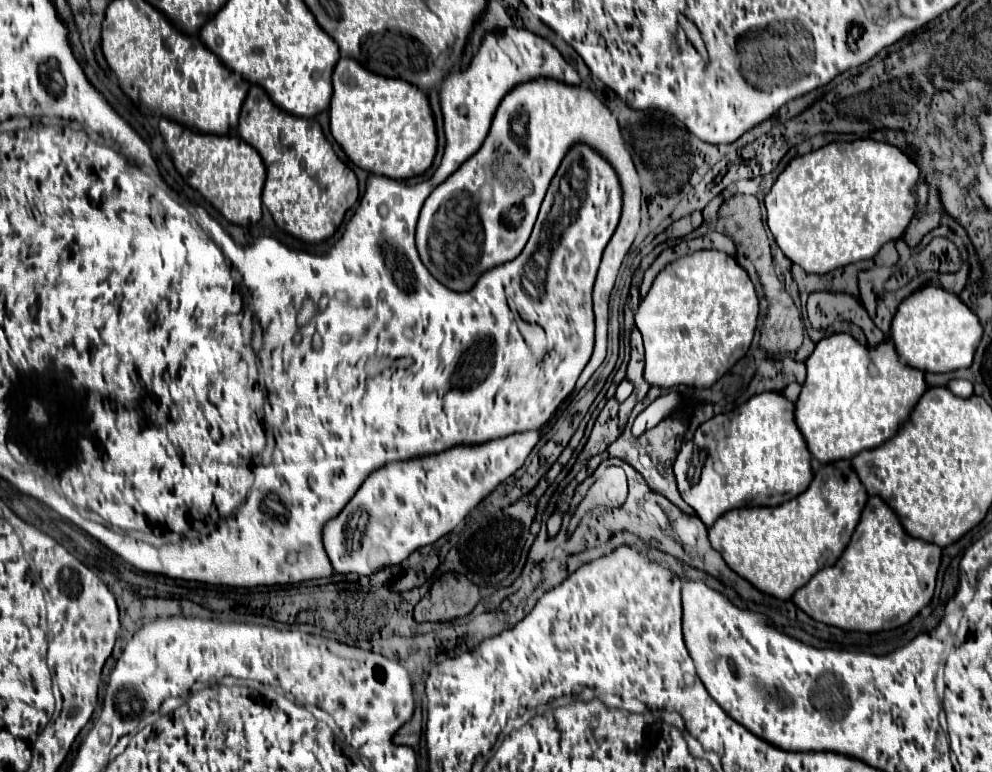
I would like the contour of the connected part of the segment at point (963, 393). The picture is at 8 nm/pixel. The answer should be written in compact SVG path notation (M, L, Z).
M953 379L947 389L959 397L971 397L973 395L973 383L965 381L965 379Z

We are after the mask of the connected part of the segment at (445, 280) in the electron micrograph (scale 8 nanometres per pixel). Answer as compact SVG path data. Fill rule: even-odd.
M533 79L513 87L505 99L501 101L491 131L485 139L485 145L475 157L467 159L457 173L453 173L441 187L437 187L423 205L417 233L421 235L421 243L417 243L419 255L433 273L437 281L447 285L453 291L469 291L477 279L497 267L499 263L513 261L529 241L533 225L537 221L537 213L541 207L541 199L557 173L565 153L575 143L587 143L597 151L605 153L603 157L615 167L621 187L623 187L623 215L615 235L611 237L603 261L597 273L595 289L593 289L593 309L595 309L595 351L589 365L583 369L577 389L583 389L597 367L605 361L607 355L607 323L609 323L609 295L615 285L617 271L627 255L641 221L641 181L637 169L633 167L633 157L625 147L621 127L617 117L605 107L605 103L587 87L569 87L567 83L557 83L555 79ZM485 163L493 165L493 197L489 203L473 203L469 199L469 191L477 191L477 175L485 171ZM457 179L465 179L465 187L457 187ZM477 211L483 223L485 241L477 245Z

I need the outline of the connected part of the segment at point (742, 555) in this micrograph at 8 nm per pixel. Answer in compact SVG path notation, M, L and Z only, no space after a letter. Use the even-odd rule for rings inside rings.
M835 461L823 465L817 475L813 477L809 489L799 497L779 505L779 507L745 507L733 509L721 515L715 525L709 529L711 545L721 553L725 563L759 591L773 595L777 599L791 599L797 589L801 589L809 579L821 571L823 567L831 567L841 557L843 549L847 547L859 515L867 503L867 493L853 471L849 461Z

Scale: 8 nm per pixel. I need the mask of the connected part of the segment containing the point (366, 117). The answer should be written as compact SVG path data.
M341 57L335 65L329 121L333 139L357 167L369 173L411 179L433 165L437 133L425 93L401 79L373 75L355 63L355 59Z

